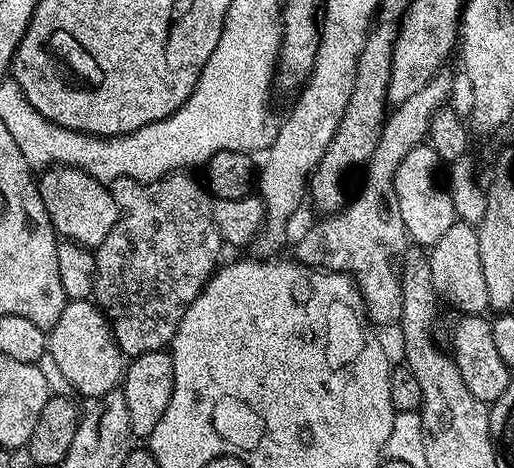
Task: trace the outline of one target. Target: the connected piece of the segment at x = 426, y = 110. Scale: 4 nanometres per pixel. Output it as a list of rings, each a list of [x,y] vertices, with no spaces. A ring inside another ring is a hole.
[[[446,70],[436,73],[421,90],[416,90],[416,94],[412,94],[412,98],[404,98],[404,102],[393,105],[392,111],[382,123],[376,150],[372,150],[372,154],[364,165],[366,181],[362,184],[362,193],[355,200],[353,197],[339,212],[332,212],[318,218],[322,220],[316,221],[299,238],[298,249],[292,252],[293,259],[300,264],[308,265],[309,268],[321,268],[327,272],[344,272],[351,277],[358,285],[359,292],[362,293],[362,306],[371,325],[379,324],[380,327],[386,328],[389,324],[397,325],[402,318],[402,294],[398,281],[400,272],[396,267],[396,261],[406,251],[408,237],[404,218],[400,218],[400,202],[396,198],[394,179],[396,178],[396,169],[400,167],[400,162],[404,162],[408,150],[412,150],[429,137],[432,114],[447,107],[449,100],[446,99],[449,98],[450,91],[454,88],[454,80],[448,73],[449,71]]]

